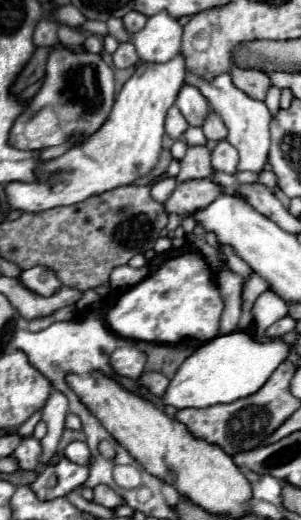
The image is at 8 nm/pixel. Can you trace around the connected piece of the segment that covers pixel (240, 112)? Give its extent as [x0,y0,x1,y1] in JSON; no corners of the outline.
[186,72,270,174]

